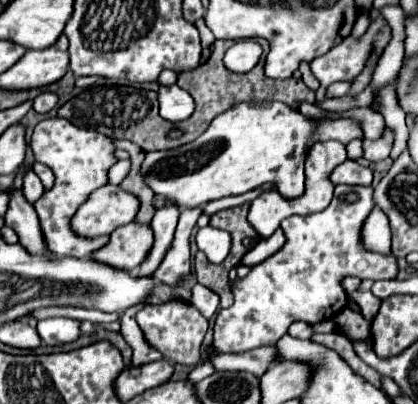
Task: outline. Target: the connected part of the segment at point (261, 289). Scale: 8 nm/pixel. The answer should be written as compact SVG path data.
M335 185L333 201L327 209L311 215L291 215L281 221L281 229L285 231L287 243L275 255L265 259L263 263L255 265L247 277L235 279L231 283L233 291L233 305L221 309L215 319L213 327L213 347L221 353L243 353L263 345L275 345L289 329L293 321L307 321L309 325L331 319L347 305L347 295L341 289L341 277L355 275L359 279L395 279L397 275L397 259L393 255L377 255L363 249L359 241L361 225L369 211L373 209L373 187L371 185Z

